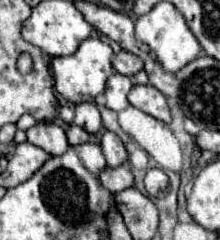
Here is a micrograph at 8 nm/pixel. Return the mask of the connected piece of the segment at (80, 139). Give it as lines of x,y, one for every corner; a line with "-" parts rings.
71,124
71,126
67,128
67,140
69,140
69,144
83,144
83,142
89,140
89,134
87,134
81,126

